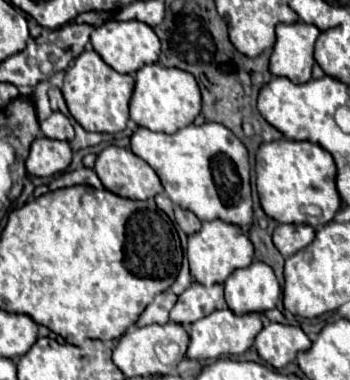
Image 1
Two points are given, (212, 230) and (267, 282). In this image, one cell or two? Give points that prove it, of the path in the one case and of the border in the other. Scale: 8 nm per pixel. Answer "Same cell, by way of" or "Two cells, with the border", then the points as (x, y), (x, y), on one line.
Two cells, with the border (224, 284), (224, 282), (227, 280), (227, 277), (229, 277), (229, 275), (231, 275), (231, 273), (233, 273), (235, 269), (248, 267), (254, 260)

